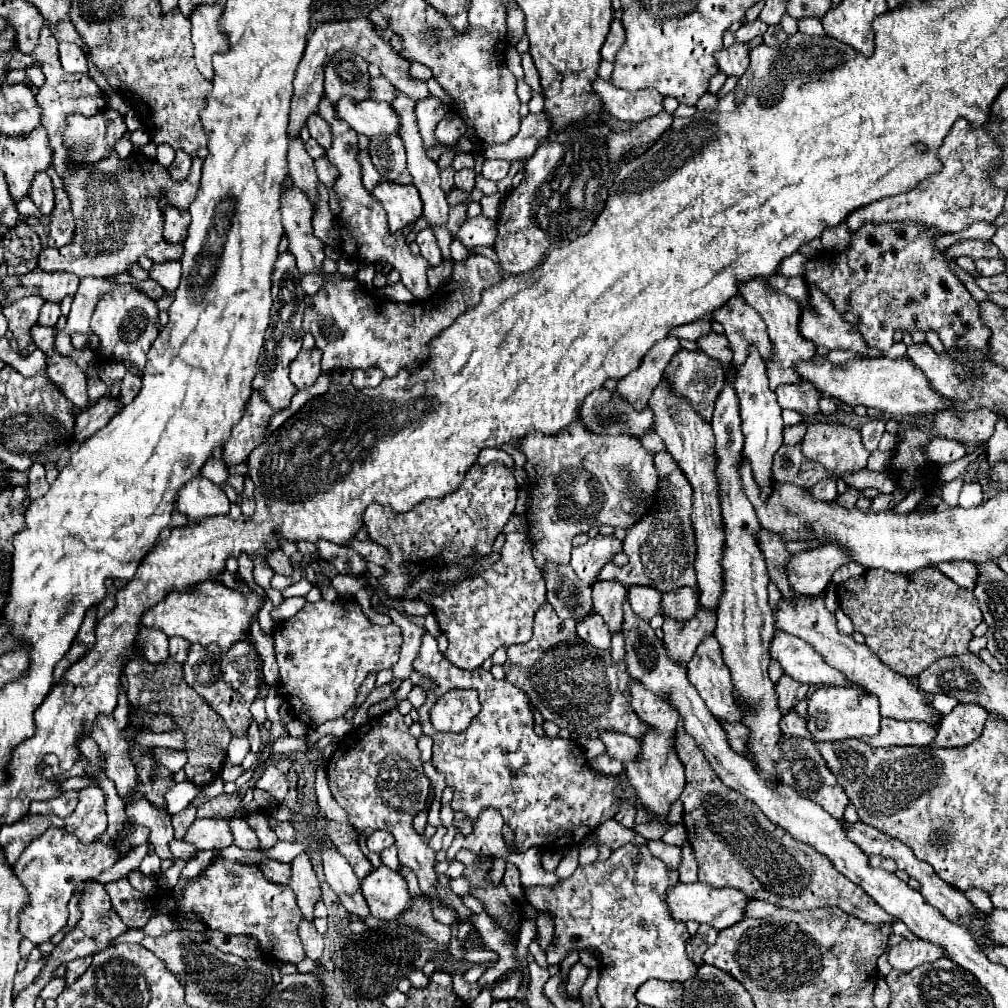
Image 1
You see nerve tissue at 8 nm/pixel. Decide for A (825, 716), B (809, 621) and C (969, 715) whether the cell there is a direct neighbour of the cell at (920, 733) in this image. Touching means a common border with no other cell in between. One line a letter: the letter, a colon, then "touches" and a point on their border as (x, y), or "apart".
A: touches (876, 733)
B: touches (911, 720)
C: touches (934, 737)

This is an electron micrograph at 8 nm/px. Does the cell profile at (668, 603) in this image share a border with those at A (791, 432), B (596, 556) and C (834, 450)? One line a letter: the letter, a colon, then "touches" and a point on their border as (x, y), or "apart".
A: apart
B: apart
C: apart

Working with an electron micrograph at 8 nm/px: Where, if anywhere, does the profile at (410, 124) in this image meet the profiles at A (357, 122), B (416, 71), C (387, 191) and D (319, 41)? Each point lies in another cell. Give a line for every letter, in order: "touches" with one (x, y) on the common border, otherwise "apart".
A: touches (397, 116)
B: apart
C: touches (419, 197)
D: touches (406, 95)

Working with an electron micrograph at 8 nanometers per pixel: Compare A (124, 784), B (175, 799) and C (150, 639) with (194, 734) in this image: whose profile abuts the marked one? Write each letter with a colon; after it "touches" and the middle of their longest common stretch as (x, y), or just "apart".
A: touches (128, 701)
B: touches (195, 784)
C: touches (151, 662)

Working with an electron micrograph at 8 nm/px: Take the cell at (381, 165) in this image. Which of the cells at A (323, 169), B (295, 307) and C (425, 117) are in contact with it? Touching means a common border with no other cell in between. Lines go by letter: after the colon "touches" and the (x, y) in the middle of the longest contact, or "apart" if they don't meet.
A: apart
B: apart
C: apart

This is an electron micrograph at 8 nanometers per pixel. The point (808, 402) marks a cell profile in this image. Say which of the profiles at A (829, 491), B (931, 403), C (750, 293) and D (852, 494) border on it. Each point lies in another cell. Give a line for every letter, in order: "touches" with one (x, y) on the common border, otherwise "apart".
A: apart
B: touches (813, 385)
C: touches (787, 383)
D: apart

